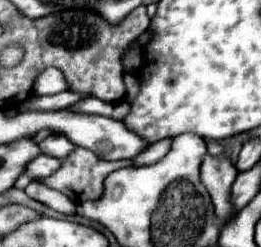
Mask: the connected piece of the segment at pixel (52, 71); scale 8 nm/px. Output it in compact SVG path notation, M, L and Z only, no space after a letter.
M49 68L49 70L43 70L35 82L35 94L39 96L45 96L45 94L59 94L59 92L65 92L69 90L69 84L65 82L65 76L61 70L57 68Z

